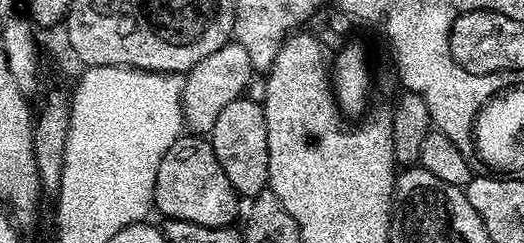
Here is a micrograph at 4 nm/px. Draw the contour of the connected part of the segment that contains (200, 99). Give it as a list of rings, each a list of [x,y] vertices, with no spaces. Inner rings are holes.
[[[230,41],[223,49],[215,49],[215,53],[203,57],[199,65],[184,72],[181,85],[181,118],[184,126],[193,133],[212,132],[215,120],[228,103],[242,98],[254,78],[251,57],[243,50],[243,45]]]

